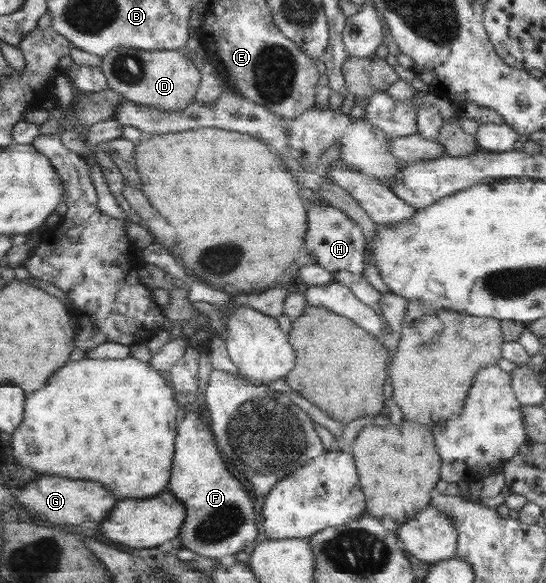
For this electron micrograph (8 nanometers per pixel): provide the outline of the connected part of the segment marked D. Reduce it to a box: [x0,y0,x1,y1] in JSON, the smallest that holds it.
[101,47,202,112]

